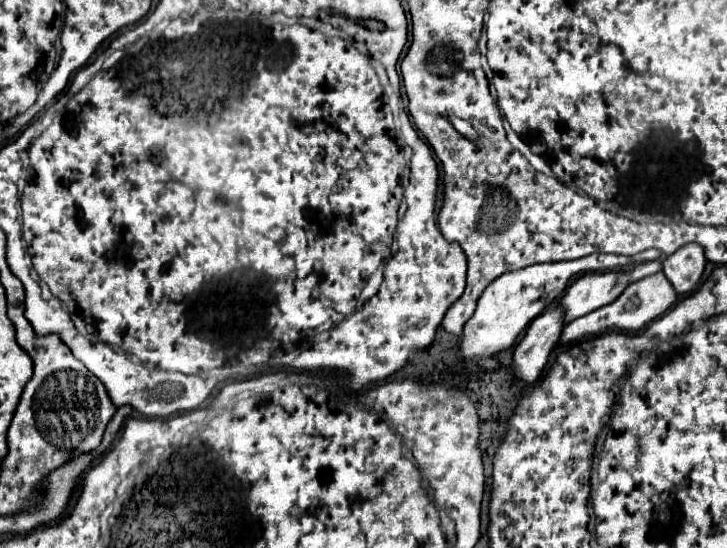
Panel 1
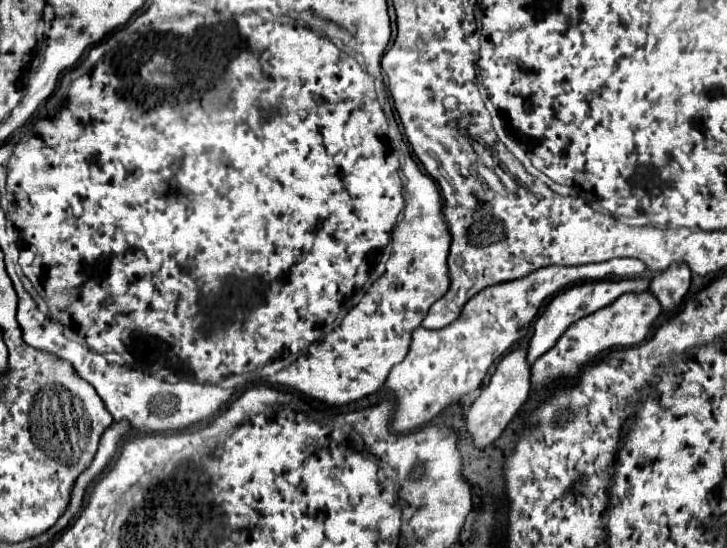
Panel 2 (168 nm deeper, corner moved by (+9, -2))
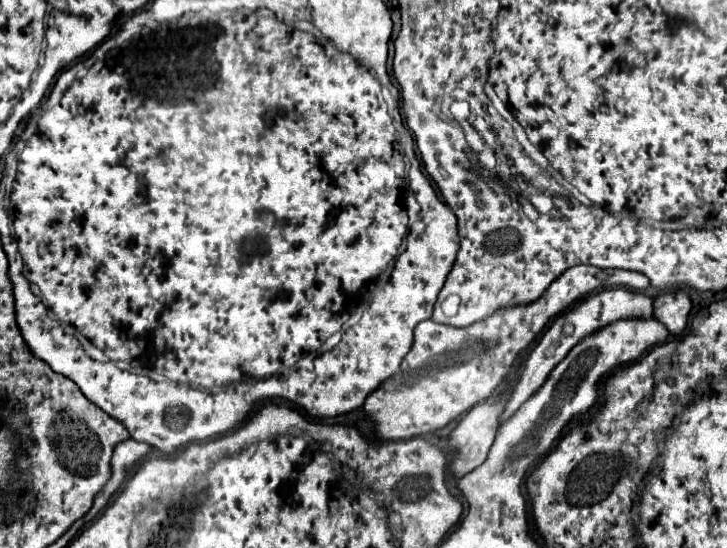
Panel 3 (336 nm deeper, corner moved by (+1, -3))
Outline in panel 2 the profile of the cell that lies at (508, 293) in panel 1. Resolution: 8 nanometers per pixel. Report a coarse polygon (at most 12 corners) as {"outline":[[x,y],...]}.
{"outline":[[634,258],[544,266],[478,292],[444,330],[416,328],[386,380],[394,430],[482,384],[546,298],[636,278]]}

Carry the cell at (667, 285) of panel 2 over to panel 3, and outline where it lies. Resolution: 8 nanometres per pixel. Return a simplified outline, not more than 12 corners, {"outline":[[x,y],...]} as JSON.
{"outline":[[666,291],[654,299],[654,319],[674,337],[684,333],[690,297]]}

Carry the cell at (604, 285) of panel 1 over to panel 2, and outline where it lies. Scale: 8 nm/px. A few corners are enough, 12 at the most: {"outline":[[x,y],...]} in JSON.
{"outline":[[648,278],[582,282],[552,298],[534,324],[528,362],[548,352],[576,320]]}

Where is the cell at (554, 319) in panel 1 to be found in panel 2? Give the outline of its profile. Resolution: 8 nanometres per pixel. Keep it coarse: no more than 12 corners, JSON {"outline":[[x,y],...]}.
{"outline":[[526,348],[500,360],[466,412],[476,448],[504,432],[530,392]]}

